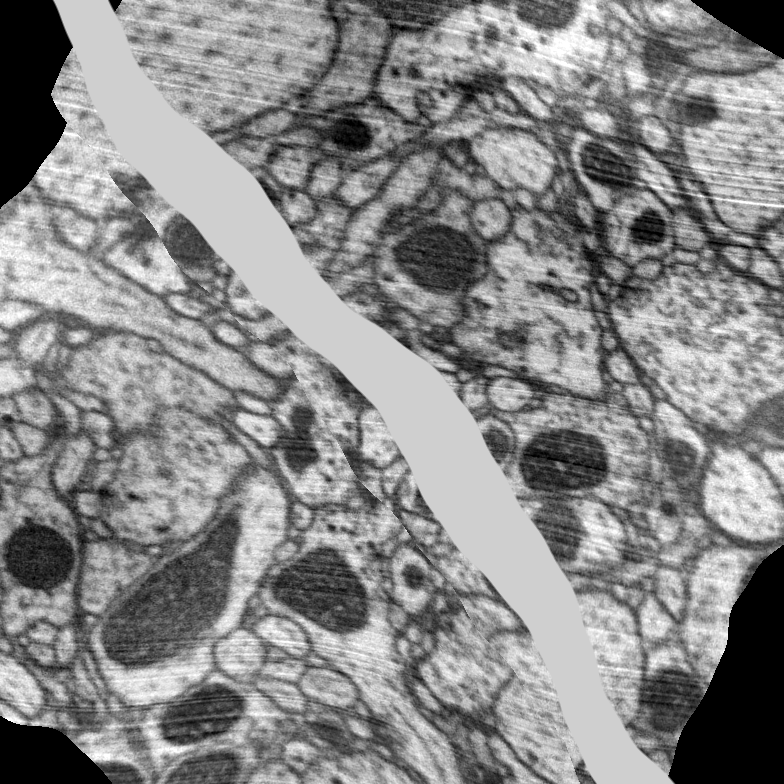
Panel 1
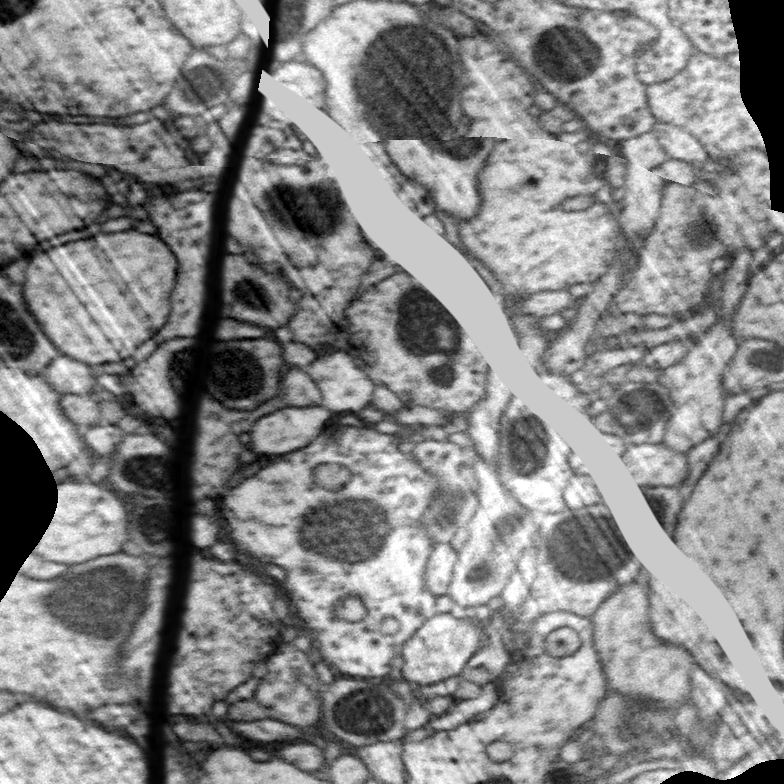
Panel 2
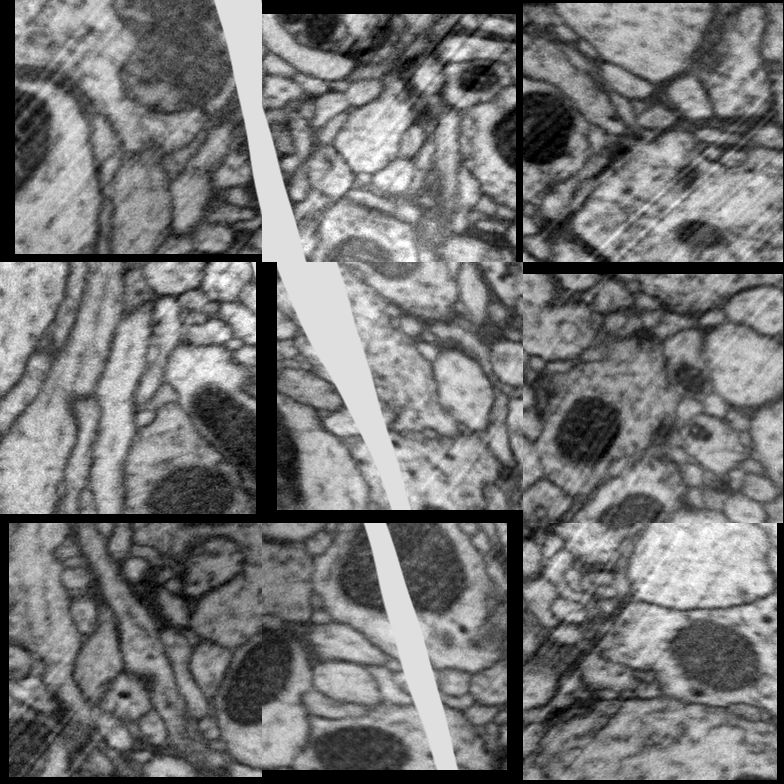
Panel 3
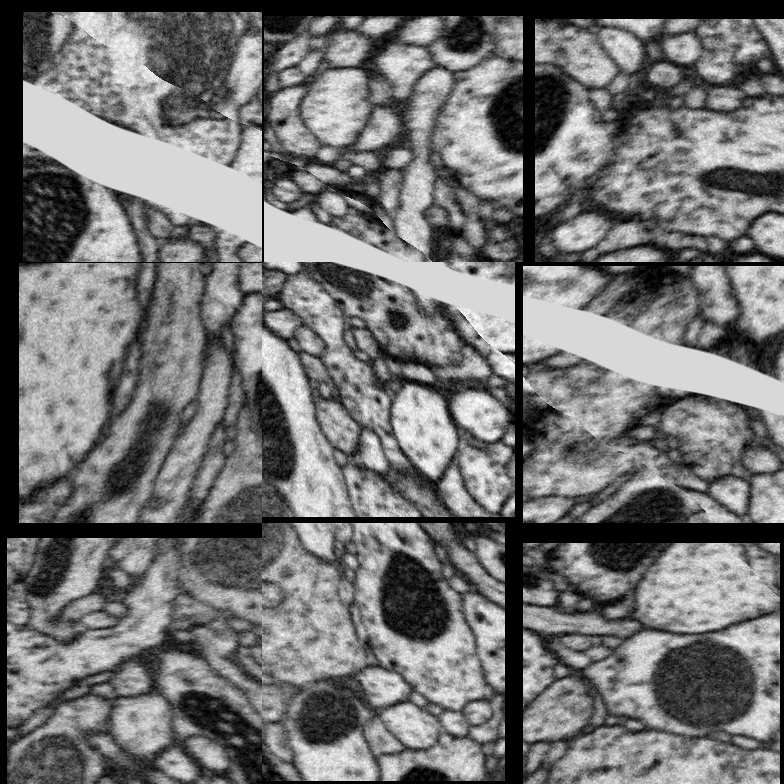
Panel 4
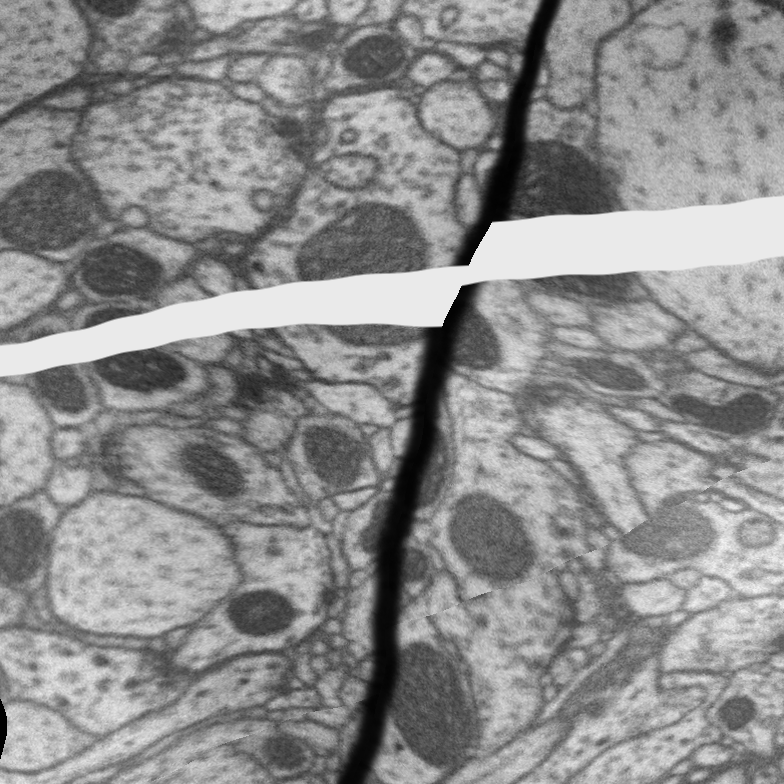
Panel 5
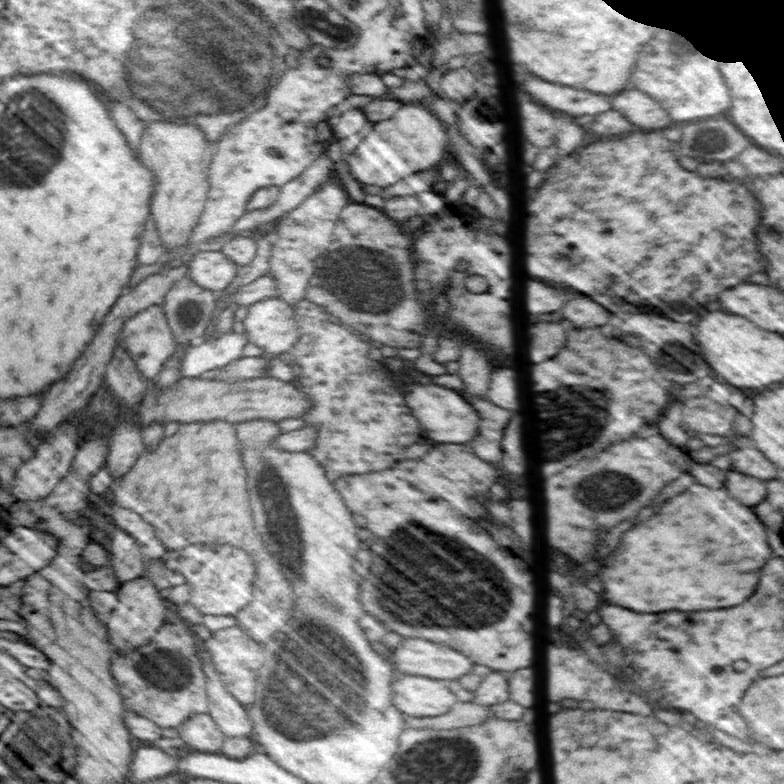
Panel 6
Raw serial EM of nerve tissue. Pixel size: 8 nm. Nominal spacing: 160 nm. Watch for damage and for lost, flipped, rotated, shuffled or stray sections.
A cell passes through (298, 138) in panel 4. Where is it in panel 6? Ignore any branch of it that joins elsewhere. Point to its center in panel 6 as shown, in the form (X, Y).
(305, 231)

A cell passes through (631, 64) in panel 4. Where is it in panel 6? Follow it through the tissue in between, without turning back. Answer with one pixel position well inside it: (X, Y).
(576, 101)

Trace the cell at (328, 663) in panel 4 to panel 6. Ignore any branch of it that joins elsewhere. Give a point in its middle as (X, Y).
(193, 484)

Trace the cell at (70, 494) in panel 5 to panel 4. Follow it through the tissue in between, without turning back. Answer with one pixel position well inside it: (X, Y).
(732, 493)

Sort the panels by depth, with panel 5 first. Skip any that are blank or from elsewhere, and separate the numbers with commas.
5, 2, 1, 6, 3, 4

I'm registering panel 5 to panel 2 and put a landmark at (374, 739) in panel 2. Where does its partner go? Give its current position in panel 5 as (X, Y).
(375, 29)

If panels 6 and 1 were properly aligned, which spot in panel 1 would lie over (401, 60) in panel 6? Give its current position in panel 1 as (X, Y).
(553, 75)

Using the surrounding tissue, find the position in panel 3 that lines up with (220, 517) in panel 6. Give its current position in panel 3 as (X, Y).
(204, 503)

